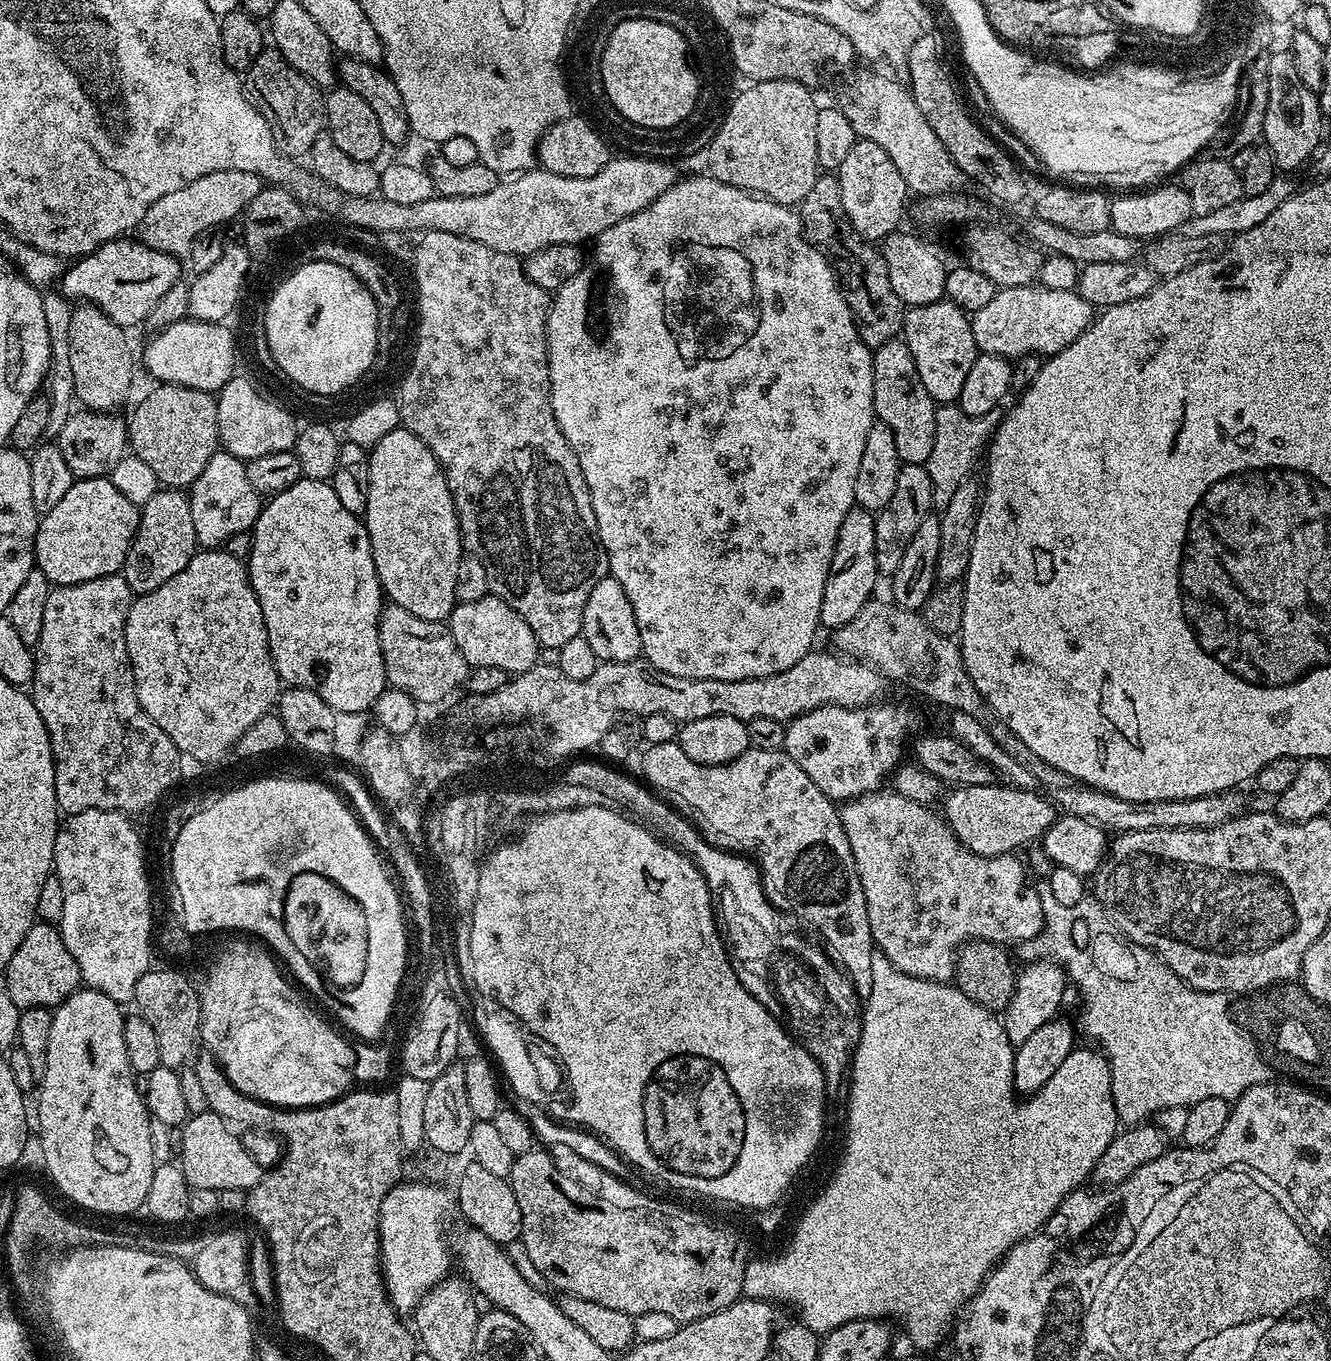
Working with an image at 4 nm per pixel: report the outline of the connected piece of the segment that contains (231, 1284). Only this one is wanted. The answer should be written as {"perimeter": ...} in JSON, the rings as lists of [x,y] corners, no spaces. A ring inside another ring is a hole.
{"perimeter":[[[216,1232],[213,1236],[192,1236],[189,1240],[167,1240],[164,1236],[152,1234],[142,1250],[181,1260],[192,1269],[202,1286],[206,1286],[206,1290],[214,1294],[245,1306],[252,1306],[256,1300],[256,1292],[252,1289],[252,1276],[248,1273],[248,1240],[240,1232]]]}

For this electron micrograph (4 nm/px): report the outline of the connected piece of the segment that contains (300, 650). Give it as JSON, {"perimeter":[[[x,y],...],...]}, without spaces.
{"perimeter":[[[302,478],[298,482],[294,482],[294,486],[290,486],[279,492],[277,496],[271,497],[261,507],[260,517],[256,520],[255,526],[252,527],[251,533],[252,549],[246,561],[248,577],[254,586],[254,594],[262,606],[262,618],[266,622],[270,654],[281,681],[293,688],[305,688],[314,691],[337,714],[343,714],[343,712],[367,713],[371,709],[372,703],[378,698],[378,694],[382,694],[382,690],[388,684],[388,679],[382,658],[382,646],[378,642],[378,622],[380,621],[380,611],[384,609],[386,603],[386,597],[384,589],[380,586],[378,570],[374,566],[374,554],[370,546],[368,527],[365,526],[363,519],[350,510],[346,510],[346,506],[342,506],[338,494],[334,494],[329,481]]]}

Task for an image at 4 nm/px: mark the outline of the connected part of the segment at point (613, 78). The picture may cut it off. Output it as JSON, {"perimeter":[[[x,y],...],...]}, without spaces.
{"perimeter":[[[642,19],[622,21],[610,32],[608,41],[606,41],[604,46],[604,52],[601,54],[601,81],[604,84],[603,95],[606,97],[607,103],[612,105],[630,122],[646,127],[673,128],[677,124],[685,123],[688,116],[695,109],[696,100],[702,91],[701,77],[698,75],[697,69],[690,59],[690,49],[682,34],[674,26],[667,25],[666,22]]]}

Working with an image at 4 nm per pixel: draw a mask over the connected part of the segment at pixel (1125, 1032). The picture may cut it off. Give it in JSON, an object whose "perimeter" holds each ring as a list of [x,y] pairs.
{"perimeter":[[[1046,882],[1037,883],[1035,890],[1042,902],[1046,936],[1052,939],[1052,944],[1056,947],[1055,959],[1064,969],[1067,979],[1073,985],[1076,983],[1076,988],[1080,991],[1080,1000],[1084,1003],[1084,1013],[1081,1014],[1080,1020],[1084,1023],[1089,1038],[1097,1040],[1101,1044],[1099,1047],[1102,1049],[1103,1055],[1108,1058],[1108,1065],[1112,1071],[1112,1101],[1116,1107],[1116,1119],[1121,1125],[1143,1124],[1149,1118],[1152,1118],[1156,1108],[1180,1108],[1179,1110],[1184,1110],[1194,1102],[1202,1102],[1202,1098],[1226,1098],[1232,1102],[1243,1092],[1250,1090],[1250,1086],[1256,1086],[1256,1080],[1263,1079],[1263,1064],[1257,1059],[1256,1052],[1253,1051],[1253,1047],[1249,1045],[1244,1035],[1241,1035],[1232,1024],[1228,1023],[1228,1017],[1224,1014],[1224,1000],[1221,1000],[1220,996],[1203,995],[1196,988],[1185,984],[1178,978],[1178,974],[1174,974],[1174,970],[1170,970],[1168,965],[1155,952],[1128,939],[1120,931],[1112,917],[1106,914],[1106,909],[1099,899],[1085,898],[1082,902],[1074,902],[1074,906],[1062,906],[1062,902],[1057,902],[1054,894],[1050,894],[1050,886]]]}

